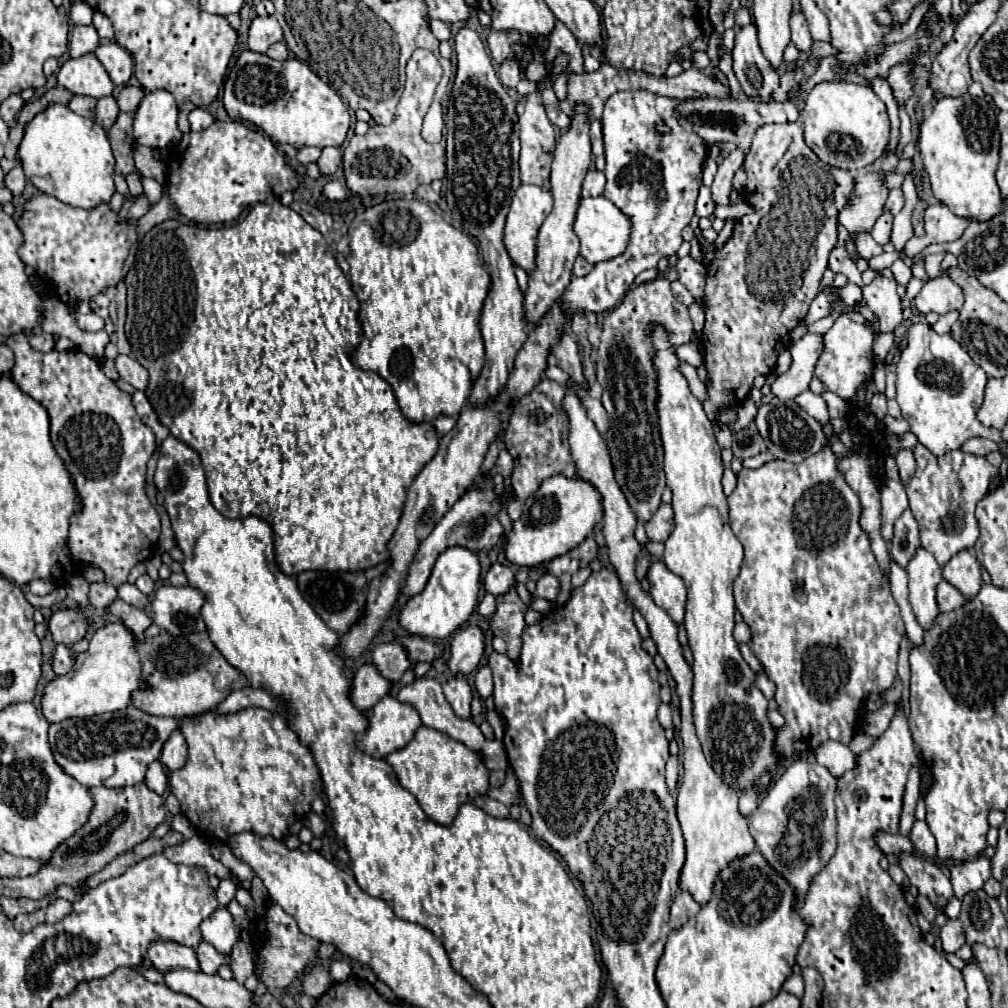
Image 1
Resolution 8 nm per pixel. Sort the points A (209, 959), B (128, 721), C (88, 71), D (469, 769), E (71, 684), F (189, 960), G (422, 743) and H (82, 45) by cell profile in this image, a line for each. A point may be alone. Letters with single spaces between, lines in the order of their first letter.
A
B
C
D G
E
F
H

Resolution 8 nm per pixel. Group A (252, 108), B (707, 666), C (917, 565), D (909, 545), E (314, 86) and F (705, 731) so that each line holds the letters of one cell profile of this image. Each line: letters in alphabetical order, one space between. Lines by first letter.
A E
B F
C
D

